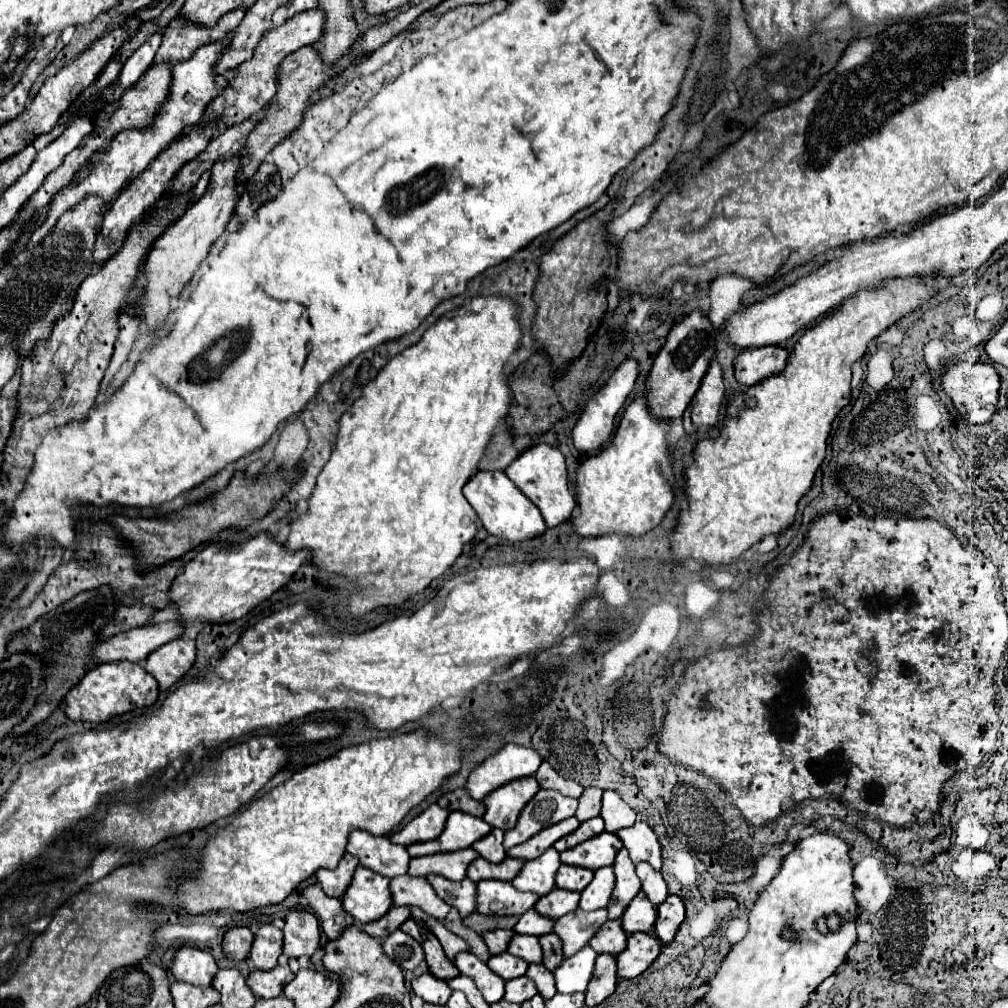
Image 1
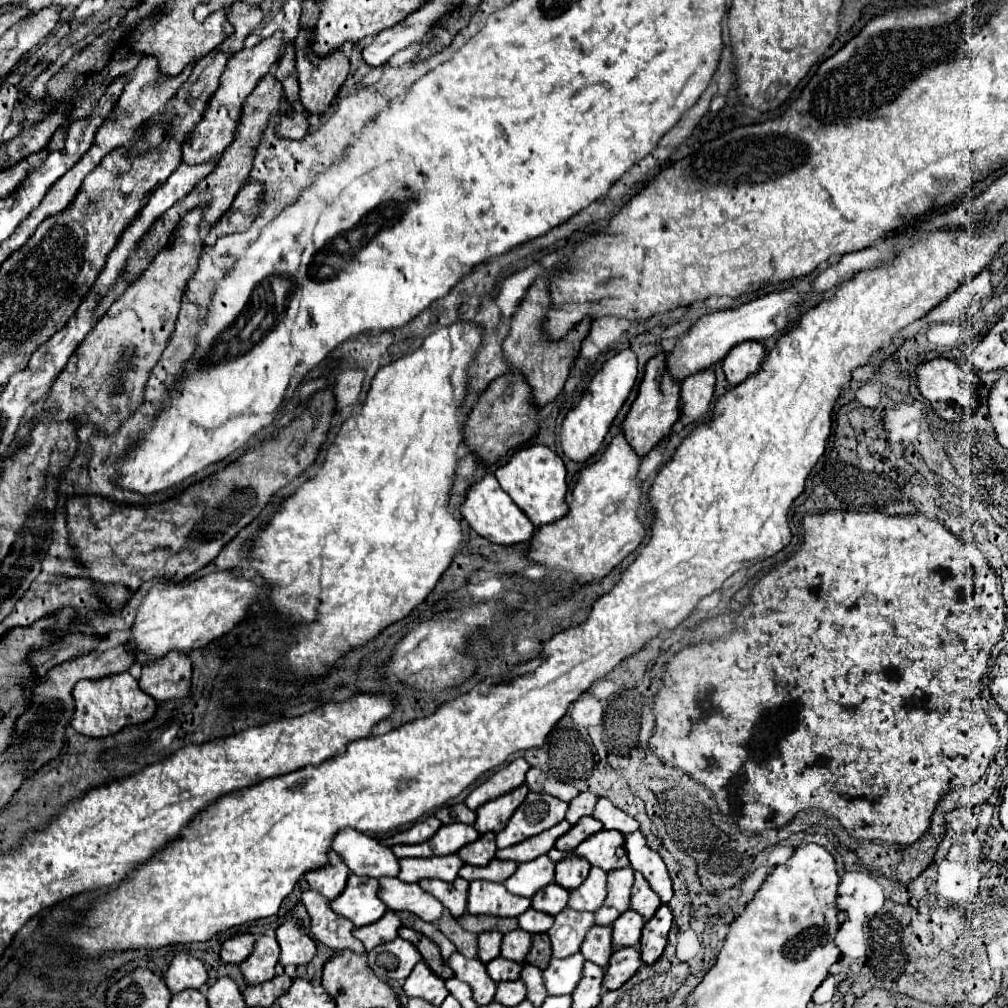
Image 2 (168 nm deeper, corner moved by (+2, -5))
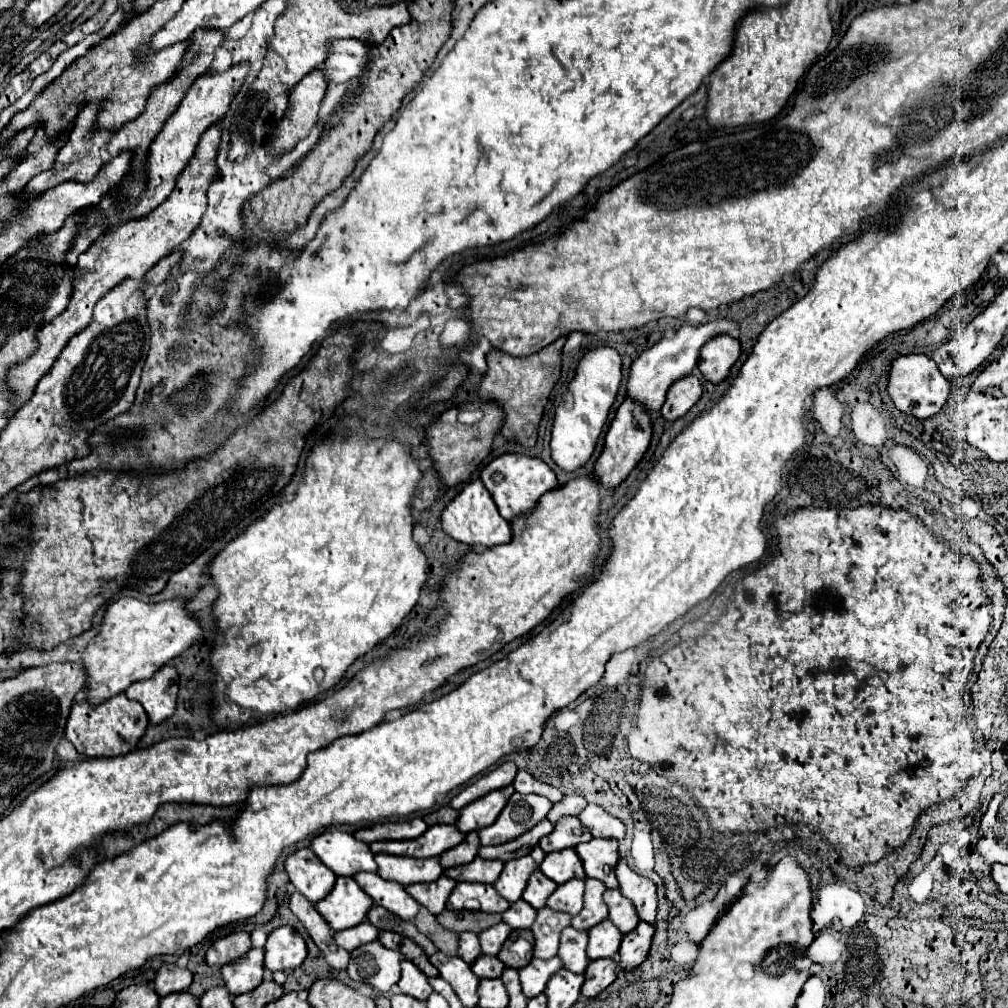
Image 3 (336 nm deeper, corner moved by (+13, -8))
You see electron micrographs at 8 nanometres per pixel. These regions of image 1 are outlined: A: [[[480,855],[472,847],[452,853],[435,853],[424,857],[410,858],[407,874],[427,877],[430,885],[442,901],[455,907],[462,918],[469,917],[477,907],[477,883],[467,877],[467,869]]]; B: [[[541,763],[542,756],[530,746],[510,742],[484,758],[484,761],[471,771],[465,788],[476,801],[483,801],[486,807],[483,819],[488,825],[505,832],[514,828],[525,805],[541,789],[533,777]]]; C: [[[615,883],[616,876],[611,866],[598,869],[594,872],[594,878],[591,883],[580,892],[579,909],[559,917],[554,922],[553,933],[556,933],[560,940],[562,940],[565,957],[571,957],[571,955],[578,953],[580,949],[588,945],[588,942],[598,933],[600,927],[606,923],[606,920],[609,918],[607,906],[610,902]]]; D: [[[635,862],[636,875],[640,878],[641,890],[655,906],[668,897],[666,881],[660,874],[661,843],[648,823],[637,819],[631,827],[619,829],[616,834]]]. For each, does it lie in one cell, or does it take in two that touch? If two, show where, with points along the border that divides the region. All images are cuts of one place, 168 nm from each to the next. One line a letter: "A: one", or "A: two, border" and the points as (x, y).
A: two, border (466, 875), (462, 880), (452, 880), (443, 875), (433, 873), (426, 876)
B: two, border (532, 776), (509, 780), (492, 790), (482, 800)
C: two, border (579, 908), (583, 910), (606, 908)
D: two, border (636, 863), (639, 860), (645, 860), (659, 872)

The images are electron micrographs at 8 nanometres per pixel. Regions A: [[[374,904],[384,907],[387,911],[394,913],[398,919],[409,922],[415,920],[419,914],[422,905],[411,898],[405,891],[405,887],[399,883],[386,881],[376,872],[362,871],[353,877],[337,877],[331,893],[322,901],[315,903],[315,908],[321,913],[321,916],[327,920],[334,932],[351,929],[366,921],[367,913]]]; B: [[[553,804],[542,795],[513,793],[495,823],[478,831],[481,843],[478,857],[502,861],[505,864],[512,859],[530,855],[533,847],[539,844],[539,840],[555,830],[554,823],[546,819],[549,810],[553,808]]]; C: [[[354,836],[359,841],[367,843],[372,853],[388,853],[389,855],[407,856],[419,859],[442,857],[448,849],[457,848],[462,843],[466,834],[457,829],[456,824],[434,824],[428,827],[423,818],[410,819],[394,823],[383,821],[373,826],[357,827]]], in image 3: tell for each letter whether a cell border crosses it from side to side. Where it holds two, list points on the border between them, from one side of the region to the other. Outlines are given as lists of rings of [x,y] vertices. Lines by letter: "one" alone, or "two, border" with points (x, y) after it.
A: two, border (353, 877), (358, 886), (374, 903)
B: two, border (545, 818), (533, 828), (511, 840), (501, 844), (481, 846)
C: two, border (428, 827), (421, 835), (413, 839), (377, 840), (369, 845)

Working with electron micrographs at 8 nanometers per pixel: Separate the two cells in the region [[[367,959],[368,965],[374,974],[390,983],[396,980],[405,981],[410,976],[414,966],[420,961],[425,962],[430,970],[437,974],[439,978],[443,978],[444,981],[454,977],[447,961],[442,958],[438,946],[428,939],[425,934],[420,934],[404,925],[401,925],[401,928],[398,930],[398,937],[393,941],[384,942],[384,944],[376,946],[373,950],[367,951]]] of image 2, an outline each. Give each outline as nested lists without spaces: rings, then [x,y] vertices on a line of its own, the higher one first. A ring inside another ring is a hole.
[[[401,925],[401,928],[398,930],[398,937],[410,941],[422,955],[423,962],[425,962],[430,970],[432,970],[434,974],[437,974],[439,978],[443,978],[445,981],[454,977],[453,971],[450,966],[448,966],[447,961],[442,958],[438,946],[436,946],[432,940],[428,939],[425,934],[420,934],[414,931],[414,929]]]
[[[399,937],[367,951],[367,959],[374,974],[390,983],[405,981],[414,966],[423,961],[418,949],[410,941]]]

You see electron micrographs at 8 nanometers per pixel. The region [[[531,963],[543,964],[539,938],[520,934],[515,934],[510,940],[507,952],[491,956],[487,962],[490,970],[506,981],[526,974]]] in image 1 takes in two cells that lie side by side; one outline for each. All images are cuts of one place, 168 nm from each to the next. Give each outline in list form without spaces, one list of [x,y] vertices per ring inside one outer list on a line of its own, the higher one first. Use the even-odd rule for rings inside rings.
[[[515,934],[508,944],[507,953],[523,959],[528,964],[543,964],[543,949],[539,938],[532,935]]]
[[[507,952],[491,956],[487,964],[490,970],[506,981],[523,976],[526,974],[529,966],[523,959],[519,959],[519,957]]]

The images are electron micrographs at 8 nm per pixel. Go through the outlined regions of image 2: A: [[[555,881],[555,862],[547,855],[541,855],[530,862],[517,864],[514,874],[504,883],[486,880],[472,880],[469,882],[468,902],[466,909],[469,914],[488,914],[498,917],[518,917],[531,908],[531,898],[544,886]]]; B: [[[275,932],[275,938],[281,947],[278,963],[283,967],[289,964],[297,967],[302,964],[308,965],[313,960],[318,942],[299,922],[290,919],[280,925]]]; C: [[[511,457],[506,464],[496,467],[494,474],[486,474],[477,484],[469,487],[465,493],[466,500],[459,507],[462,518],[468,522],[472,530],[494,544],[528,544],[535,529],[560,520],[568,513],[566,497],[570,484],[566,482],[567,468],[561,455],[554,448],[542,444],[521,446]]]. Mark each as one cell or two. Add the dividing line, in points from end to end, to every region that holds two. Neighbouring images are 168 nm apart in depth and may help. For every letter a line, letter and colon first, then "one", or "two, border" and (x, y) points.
A: two, border (503, 883), (510, 892), (530, 899)
B: one
C: two, border (493, 474), (501, 489), (535, 528)

